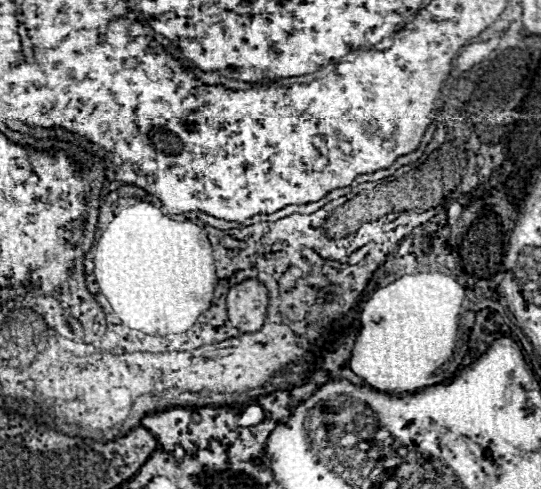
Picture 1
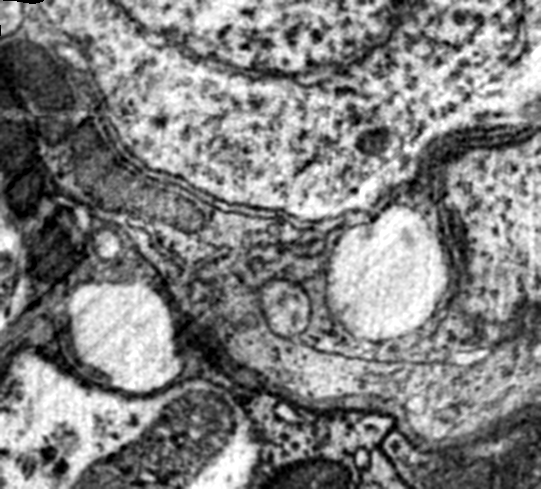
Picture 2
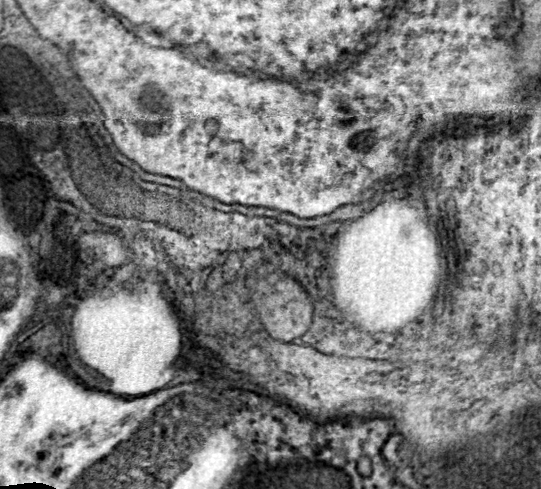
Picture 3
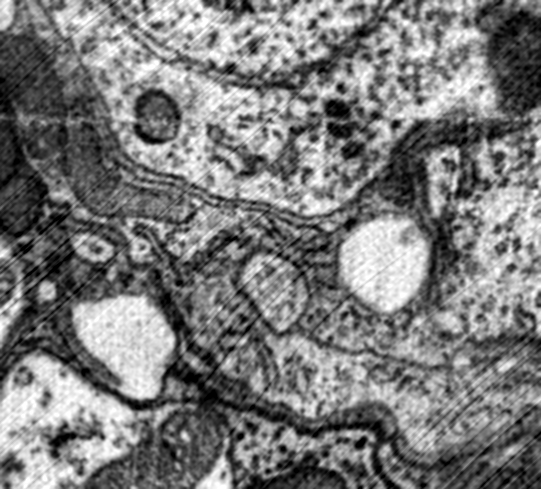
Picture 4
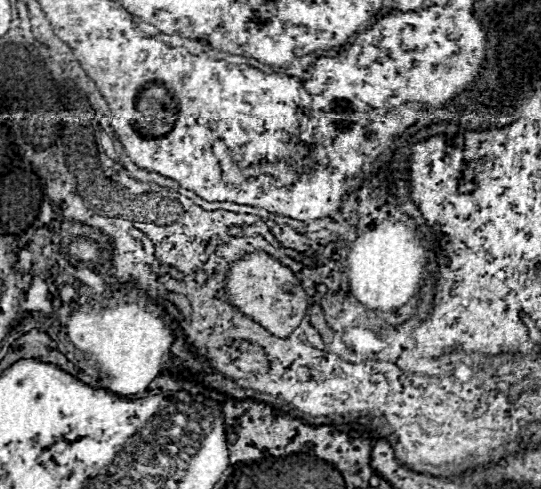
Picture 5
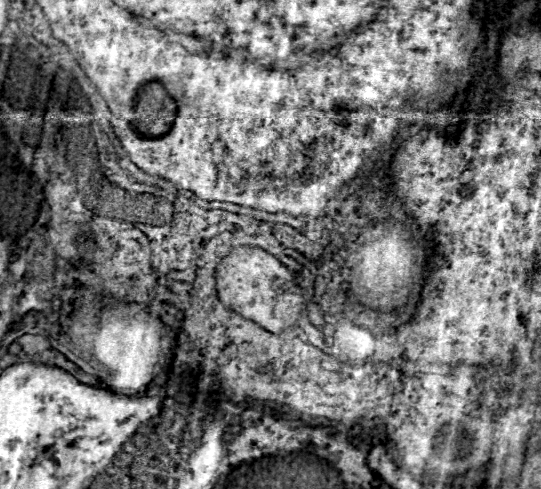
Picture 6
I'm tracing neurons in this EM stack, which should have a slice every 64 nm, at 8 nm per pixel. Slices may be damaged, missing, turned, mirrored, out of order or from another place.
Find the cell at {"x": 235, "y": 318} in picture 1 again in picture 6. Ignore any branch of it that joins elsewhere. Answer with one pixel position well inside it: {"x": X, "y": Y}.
{"x": 254, "y": 283}

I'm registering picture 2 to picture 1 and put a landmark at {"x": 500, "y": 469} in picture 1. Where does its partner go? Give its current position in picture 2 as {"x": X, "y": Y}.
{"x": 38, "y": 469}

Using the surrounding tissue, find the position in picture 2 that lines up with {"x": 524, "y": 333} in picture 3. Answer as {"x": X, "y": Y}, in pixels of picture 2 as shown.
{"x": 526, "y": 339}

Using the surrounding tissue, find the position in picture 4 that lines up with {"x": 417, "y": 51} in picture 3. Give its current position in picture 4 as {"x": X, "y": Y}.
{"x": 412, "y": 54}

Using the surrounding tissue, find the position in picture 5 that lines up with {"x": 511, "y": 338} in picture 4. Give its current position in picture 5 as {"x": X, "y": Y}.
{"x": 516, "y": 336}

